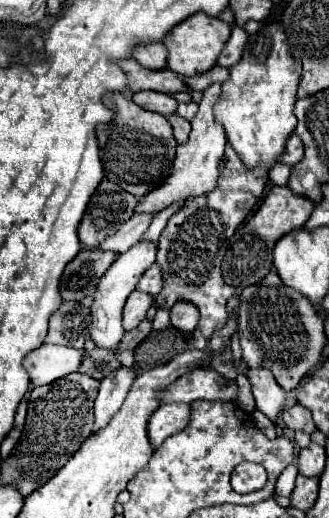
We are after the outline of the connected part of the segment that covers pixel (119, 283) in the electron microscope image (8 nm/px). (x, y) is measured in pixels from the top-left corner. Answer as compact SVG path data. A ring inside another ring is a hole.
M139 242L125 254L119 254L113 266L101 276L101 282L97 284L97 290L93 294L93 304L91 304L91 328L89 334L97 346L103 346L107 350L115 350L121 342L121 336L125 334L123 324L121 324L121 314L123 306L127 302L127 296L135 290L141 274L155 262L157 246L149 242Z

